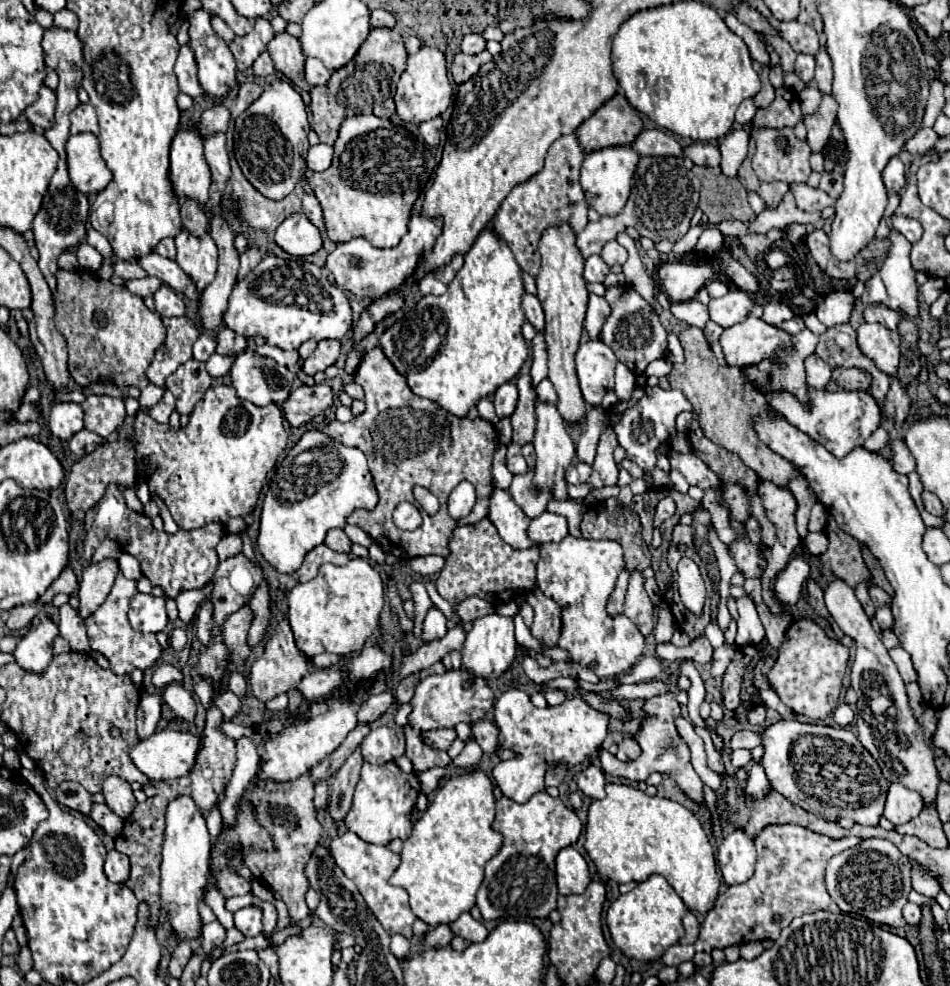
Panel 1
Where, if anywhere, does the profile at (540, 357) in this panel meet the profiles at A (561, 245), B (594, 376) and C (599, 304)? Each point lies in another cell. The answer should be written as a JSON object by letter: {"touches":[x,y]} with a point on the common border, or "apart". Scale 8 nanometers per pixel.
{"A":{"touches":[546,353]},"B":"apart","C":"apart"}

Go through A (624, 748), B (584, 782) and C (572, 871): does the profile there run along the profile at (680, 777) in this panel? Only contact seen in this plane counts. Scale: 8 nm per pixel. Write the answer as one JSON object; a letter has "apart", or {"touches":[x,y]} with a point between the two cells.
{"A":{"touches":[628,760]},"B":{"touches":[602,770]},"C":"apart"}

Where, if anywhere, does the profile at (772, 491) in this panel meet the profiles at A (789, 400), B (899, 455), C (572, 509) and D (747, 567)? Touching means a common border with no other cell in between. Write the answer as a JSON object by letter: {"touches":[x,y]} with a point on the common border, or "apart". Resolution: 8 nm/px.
{"A":"apart","B":"apart","C":"apart","D":{"touches":[765,567]}}

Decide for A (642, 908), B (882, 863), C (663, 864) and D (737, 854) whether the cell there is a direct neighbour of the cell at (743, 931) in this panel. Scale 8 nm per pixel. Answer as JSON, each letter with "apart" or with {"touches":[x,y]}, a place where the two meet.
{"A":{"touches":[667,949]},"B":{"touches":[825,871]},"C":{"touches":[714,902]},"D":{"touches":[753,871]}}

